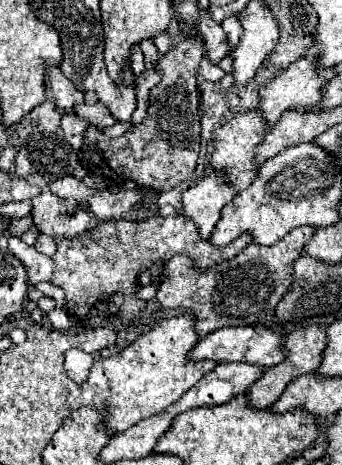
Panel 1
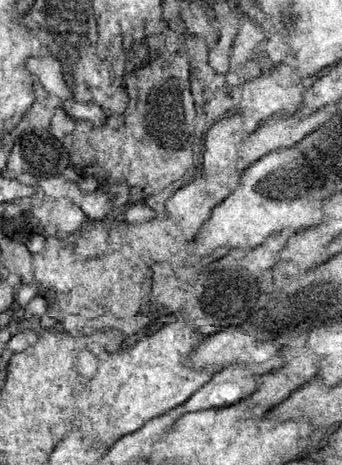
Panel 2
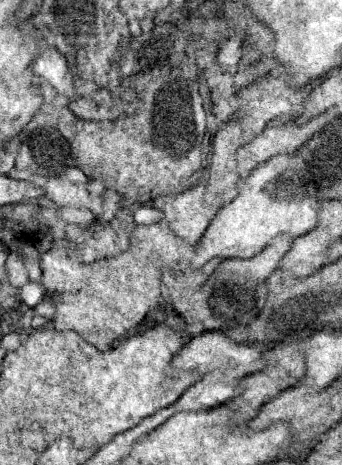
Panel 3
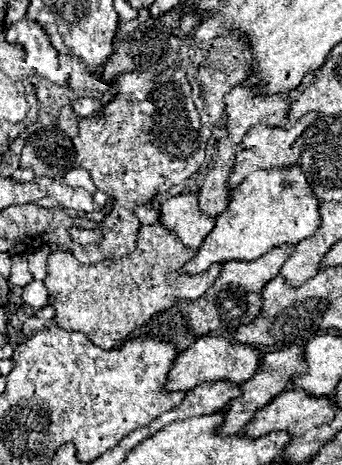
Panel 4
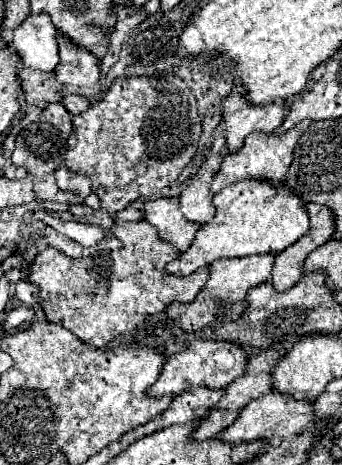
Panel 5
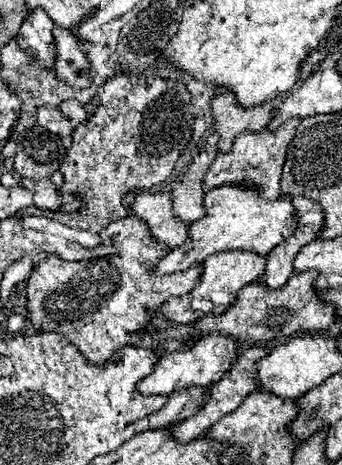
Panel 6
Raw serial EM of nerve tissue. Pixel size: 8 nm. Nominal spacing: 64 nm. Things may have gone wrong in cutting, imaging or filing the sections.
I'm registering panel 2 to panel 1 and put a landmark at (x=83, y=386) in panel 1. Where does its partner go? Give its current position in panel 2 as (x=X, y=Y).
(x=92, y=387)

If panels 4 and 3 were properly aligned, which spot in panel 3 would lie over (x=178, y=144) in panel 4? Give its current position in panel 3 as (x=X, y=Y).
(x=172, y=143)

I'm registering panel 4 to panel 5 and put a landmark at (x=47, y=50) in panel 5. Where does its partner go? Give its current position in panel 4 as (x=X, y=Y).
(x=41, y=49)

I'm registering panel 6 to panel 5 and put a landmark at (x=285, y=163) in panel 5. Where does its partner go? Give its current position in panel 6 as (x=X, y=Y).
(x=284, y=156)

